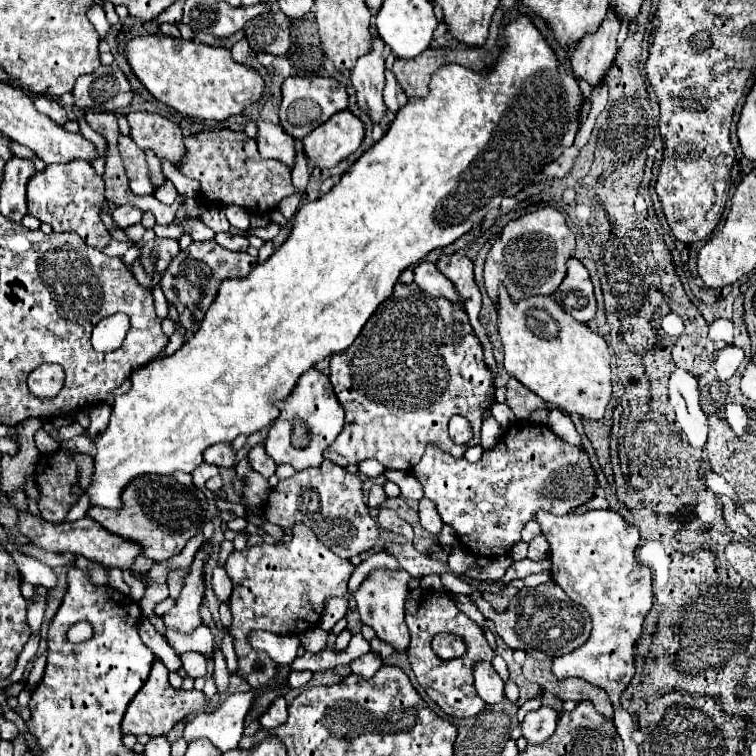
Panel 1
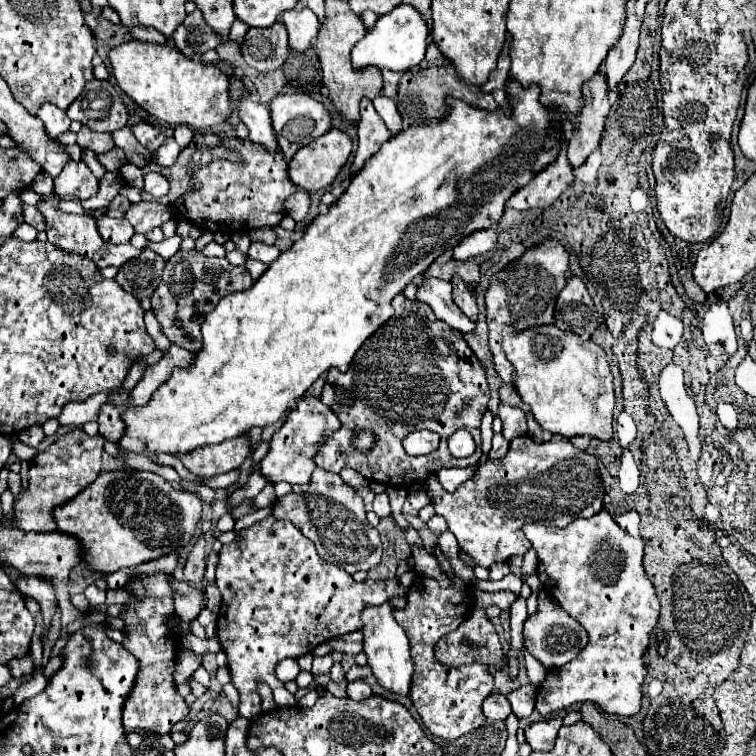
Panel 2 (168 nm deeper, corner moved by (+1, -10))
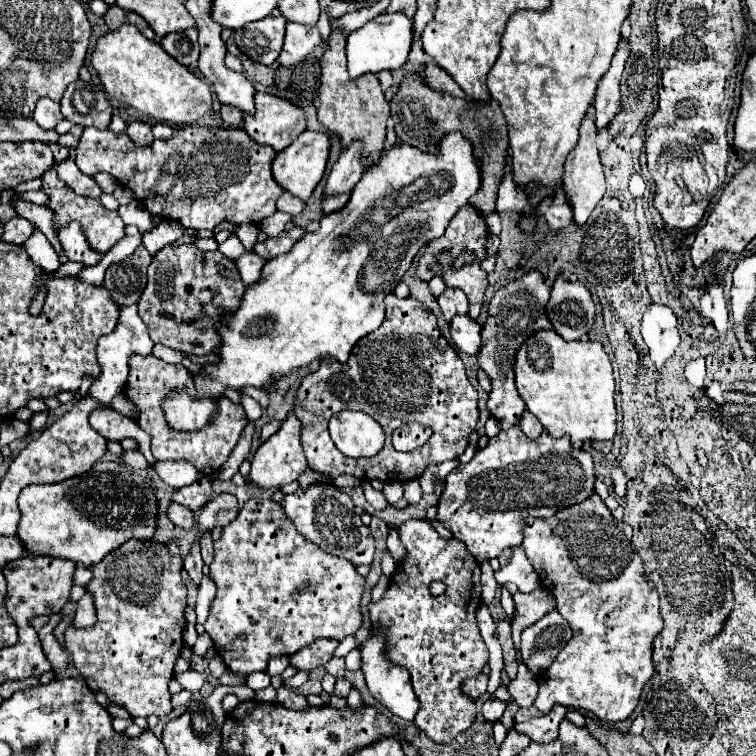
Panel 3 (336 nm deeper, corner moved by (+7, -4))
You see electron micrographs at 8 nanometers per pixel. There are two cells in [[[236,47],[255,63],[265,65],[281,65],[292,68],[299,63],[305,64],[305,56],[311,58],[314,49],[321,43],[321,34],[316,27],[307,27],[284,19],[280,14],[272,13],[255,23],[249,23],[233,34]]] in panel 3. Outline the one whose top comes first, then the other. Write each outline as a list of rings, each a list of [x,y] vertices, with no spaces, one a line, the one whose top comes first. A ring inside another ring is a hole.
[[[272,13],[255,23],[249,23],[234,31],[236,47],[255,63],[275,65],[283,48],[287,20]]]
[[[287,21],[283,48],[276,64],[284,68],[292,68],[299,63],[305,64],[305,56],[311,58],[321,39],[318,28]]]

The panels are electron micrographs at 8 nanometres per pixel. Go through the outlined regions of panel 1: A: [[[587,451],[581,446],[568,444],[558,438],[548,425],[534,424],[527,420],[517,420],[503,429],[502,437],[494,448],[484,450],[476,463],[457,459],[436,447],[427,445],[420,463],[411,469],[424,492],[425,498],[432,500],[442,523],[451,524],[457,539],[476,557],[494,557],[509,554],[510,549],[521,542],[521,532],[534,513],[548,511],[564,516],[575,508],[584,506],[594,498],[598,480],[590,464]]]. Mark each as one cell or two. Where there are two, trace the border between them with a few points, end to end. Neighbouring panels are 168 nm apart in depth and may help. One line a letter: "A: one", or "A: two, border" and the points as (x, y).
A: one

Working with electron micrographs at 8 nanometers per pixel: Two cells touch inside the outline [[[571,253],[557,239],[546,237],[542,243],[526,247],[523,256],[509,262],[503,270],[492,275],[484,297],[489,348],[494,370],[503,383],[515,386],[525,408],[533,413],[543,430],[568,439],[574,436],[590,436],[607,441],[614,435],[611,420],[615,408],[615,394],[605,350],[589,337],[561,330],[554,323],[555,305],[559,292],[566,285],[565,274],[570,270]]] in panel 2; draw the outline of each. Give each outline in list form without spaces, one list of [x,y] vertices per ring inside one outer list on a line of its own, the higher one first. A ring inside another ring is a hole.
[[[546,237],[542,243],[526,247],[523,256],[509,262],[503,270],[492,275],[485,292],[486,323],[488,325],[489,348],[494,370],[503,383],[514,385],[514,369],[507,360],[502,345],[502,333],[506,325],[523,331],[539,325],[554,324],[554,311],[559,292],[566,285],[565,274],[570,270],[571,250],[557,239]]]
[[[556,324],[539,325],[523,331],[516,331],[513,326],[506,325],[502,333],[502,345],[507,360],[511,362],[514,369],[514,386],[524,402],[525,408],[533,413],[535,420],[539,422],[543,430],[548,430],[558,437],[571,439],[576,436],[590,436],[599,440],[611,440],[614,435],[614,430],[611,430],[611,420],[613,420],[613,408],[615,408],[615,394],[613,394],[613,376],[611,376],[611,368],[609,362],[605,358],[605,350],[598,346],[589,337],[582,337],[578,334],[573,334],[566,330],[561,330]]]

